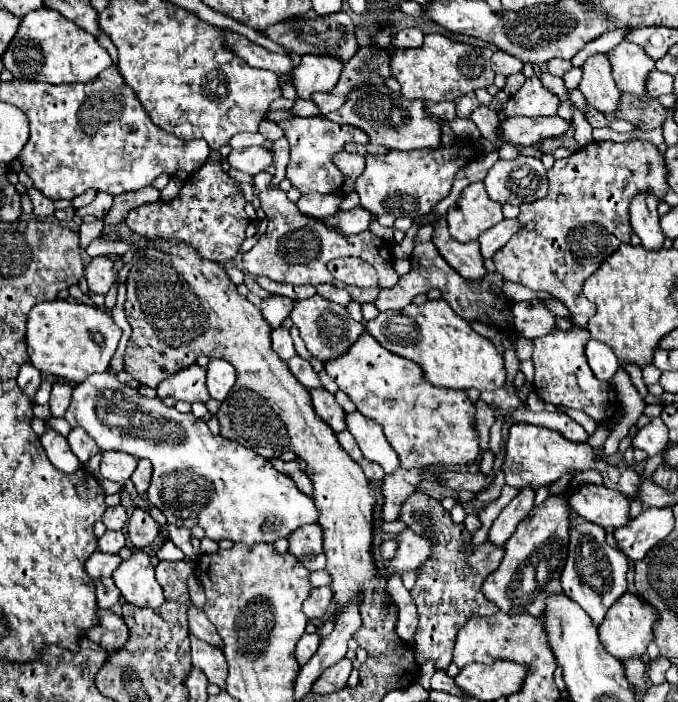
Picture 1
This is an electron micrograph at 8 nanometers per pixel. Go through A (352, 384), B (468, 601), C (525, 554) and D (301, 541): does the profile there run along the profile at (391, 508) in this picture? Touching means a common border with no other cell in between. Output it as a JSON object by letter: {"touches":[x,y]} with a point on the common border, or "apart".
{"A":{"touches":[411,468]},"B":{"touches":[402,503]},"C":"apart","D":"apart"}

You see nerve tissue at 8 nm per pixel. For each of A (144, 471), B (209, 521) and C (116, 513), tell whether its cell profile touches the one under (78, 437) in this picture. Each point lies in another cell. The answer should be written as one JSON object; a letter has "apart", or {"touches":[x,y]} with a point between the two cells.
{"A":"apart","B":{"touches":[88,435]},"C":"apart"}

